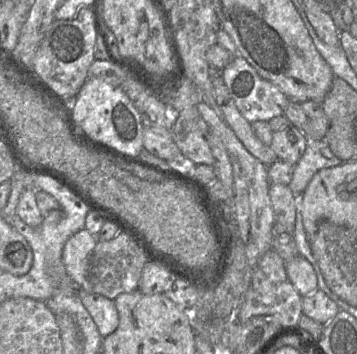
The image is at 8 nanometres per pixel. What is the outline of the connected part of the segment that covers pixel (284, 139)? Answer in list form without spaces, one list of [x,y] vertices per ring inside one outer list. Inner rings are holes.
[[[290,124],[284,129],[273,132],[270,147],[279,160],[296,164],[307,147],[307,137],[303,132]]]

